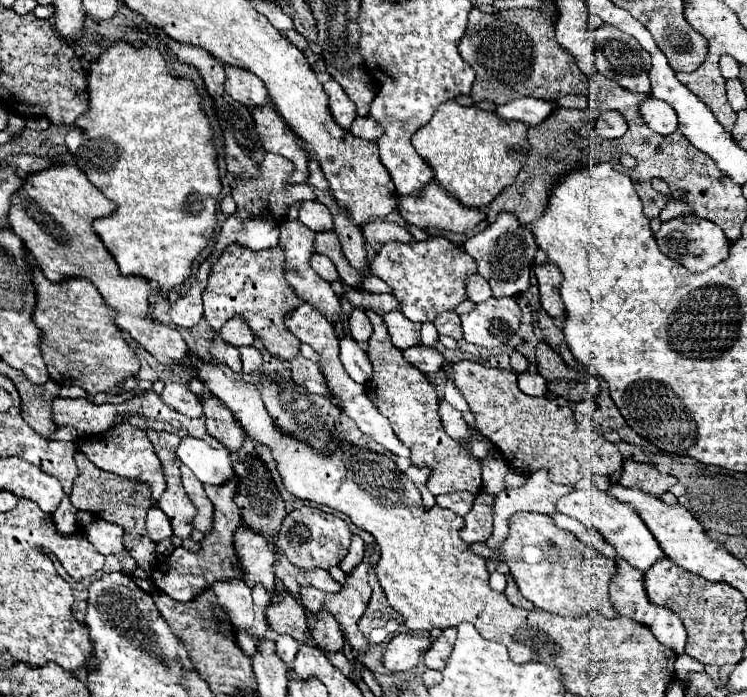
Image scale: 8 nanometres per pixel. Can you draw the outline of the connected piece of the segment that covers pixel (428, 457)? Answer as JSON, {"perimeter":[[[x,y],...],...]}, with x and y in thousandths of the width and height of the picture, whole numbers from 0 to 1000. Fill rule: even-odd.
{"perimeter":[[[491,446],[491,455],[499,466],[499,481],[494,486],[494,515],[499,524],[499,541],[491,547],[489,564],[499,575],[499,581],[507,587],[510,595],[515,595],[534,627],[534,633],[548,641],[550,647],[550,664],[556,670],[574,670],[577,681],[572,687],[572,702],[580,710],[604,707],[604,704],[631,704],[639,710],[644,704],[644,664],[628,656],[617,647],[617,641],[596,621],[590,601],[585,595],[588,587],[588,570],[582,558],[572,549],[569,538],[556,529],[550,521],[545,521],[537,509],[537,504],[523,492],[523,484],[518,478],[518,469],[513,458]]]}

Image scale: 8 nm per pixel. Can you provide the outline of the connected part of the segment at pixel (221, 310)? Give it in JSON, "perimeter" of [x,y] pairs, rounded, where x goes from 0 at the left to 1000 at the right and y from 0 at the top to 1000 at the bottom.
{"perimeter":[[[312,352],[299,360],[299,366],[288,374],[280,392],[280,406],[272,418],[272,455],[280,469],[293,478],[301,461],[323,452],[323,458],[331,461],[333,472],[339,472],[339,481],[363,509],[376,515],[392,515],[400,506],[403,489],[390,475],[384,475],[379,455],[400,435],[406,435],[406,429],[400,429],[382,403],[376,354],[333,360],[328,354]]]}

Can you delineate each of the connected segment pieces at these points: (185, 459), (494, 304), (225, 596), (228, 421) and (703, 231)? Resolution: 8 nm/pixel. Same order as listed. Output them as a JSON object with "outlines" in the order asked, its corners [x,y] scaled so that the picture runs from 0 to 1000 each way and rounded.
{"outlines":[[[[245,627],[237,641],[237,659],[250,667],[272,693],[296,696],[312,684],[309,650],[304,644],[285,644],[261,627]]],[[[657,426],[631,449],[617,452],[620,486],[641,498],[668,498],[695,472],[697,443],[689,429]]],[[[312,828],[312,834],[285,836],[285,848],[293,859],[296,874],[307,882],[309,894],[315,900],[336,902],[336,897],[339,897],[336,845],[320,828]]],[[[269,567],[266,575],[272,581],[277,618],[307,647],[320,644],[325,638],[325,615],[312,601],[312,593],[299,581],[299,575],[290,575],[285,567]]],[[[928,308],[904,311],[898,317],[890,317],[885,323],[885,329],[880,331],[877,343],[880,343],[885,363],[890,363],[893,369],[898,369],[904,377],[914,380],[925,392],[946,389],[952,380],[971,374],[976,366],[976,354],[979,354],[976,343],[971,340],[971,334],[957,320],[944,317],[944,314],[933,314]]]]}

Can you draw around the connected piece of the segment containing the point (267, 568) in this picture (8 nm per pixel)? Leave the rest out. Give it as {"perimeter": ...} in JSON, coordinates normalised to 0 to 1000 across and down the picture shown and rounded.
{"perimeter":[[[320,756],[315,762],[312,779],[315,779],[317,802],[325,819],[325,834],[336,845],[339,839],[352,839],[363,851],[368,845],[365,805],[371,802],[371,793],[363,785],[363,779],[352,768],[328,756]]]}

